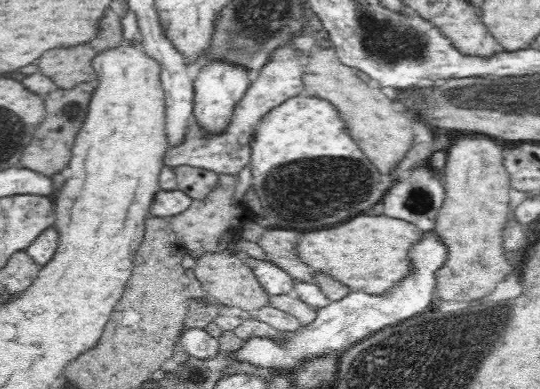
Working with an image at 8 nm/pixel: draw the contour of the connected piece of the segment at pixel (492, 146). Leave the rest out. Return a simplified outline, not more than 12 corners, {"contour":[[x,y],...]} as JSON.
{"contour":[[450,144],[433,233],[439,299],[485,297],[505,257],[505,146]]}

